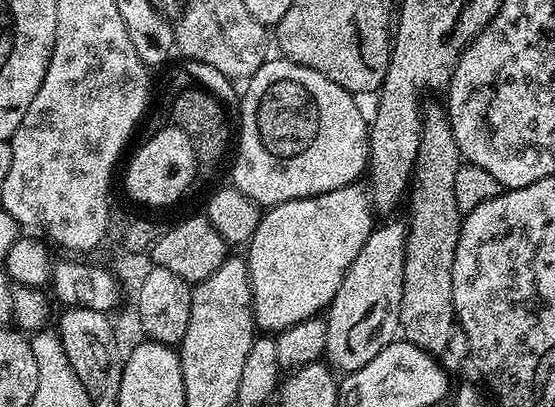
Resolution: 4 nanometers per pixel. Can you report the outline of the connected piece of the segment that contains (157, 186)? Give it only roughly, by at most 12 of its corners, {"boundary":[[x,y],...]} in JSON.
{"boundary":[[160,129],[124,173],[140,205],[172,205],[198,172],[182,130]]}

